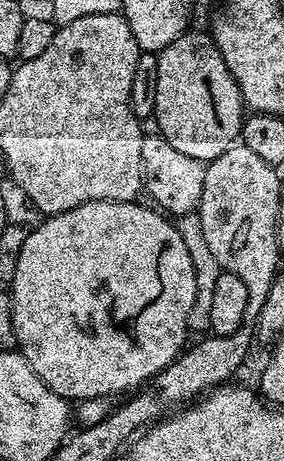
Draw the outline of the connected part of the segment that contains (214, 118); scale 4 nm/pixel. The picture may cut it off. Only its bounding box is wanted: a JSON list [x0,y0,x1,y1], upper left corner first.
[152,30,243,162]

